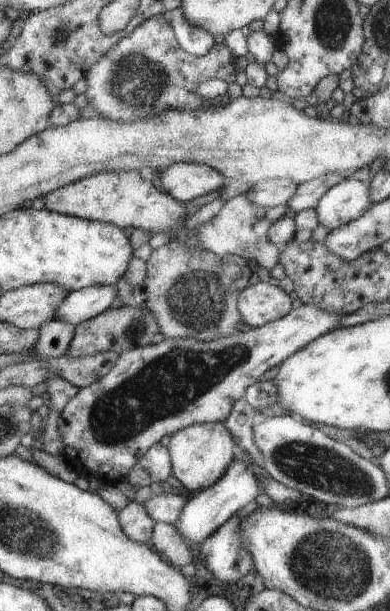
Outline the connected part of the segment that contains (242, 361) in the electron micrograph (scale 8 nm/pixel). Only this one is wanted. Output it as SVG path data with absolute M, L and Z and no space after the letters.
M301 304L284 317L248 331L235 332L228 337L216 337L210 341L189 337L164 338L159 343L124 351L118 355L116 363L104 377L79 388L76 395L64 405L58 417L62 455L85 477L95 476L103 485L115 485L160 437L176 434L178 430L192 424L224 422L234 402L244 397L246 389L257 382L264 371L306 347L319 335L334 330L342 317L334 311Z

